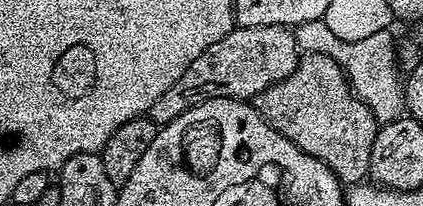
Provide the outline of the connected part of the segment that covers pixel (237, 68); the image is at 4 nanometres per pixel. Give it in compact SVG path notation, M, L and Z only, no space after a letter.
M285 25L235 27L231 33L224 35L224 39L220 39L220 43L212 43L212 47L208 47L200 59L195 59L192 67L188 67L188 71L184 71L184 75L180 75L180 79L176 79L176 83L164 91L164 95L153 101L148 116L155 125L161 127L208 99L253 99L269 85L288 79L288 75L296 71L299 60L300 50L293 28Z

